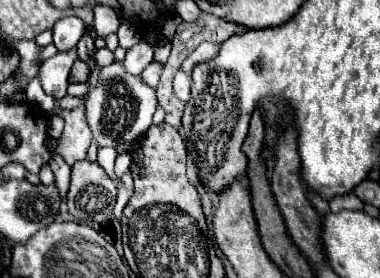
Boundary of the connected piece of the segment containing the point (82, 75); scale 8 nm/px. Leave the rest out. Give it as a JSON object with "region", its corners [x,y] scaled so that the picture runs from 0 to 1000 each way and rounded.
{"region":[[[203,212],[187,241],[187,270],[182,270],[182,299],[224,299],[234,277],[234,241],[224,219]]]}

